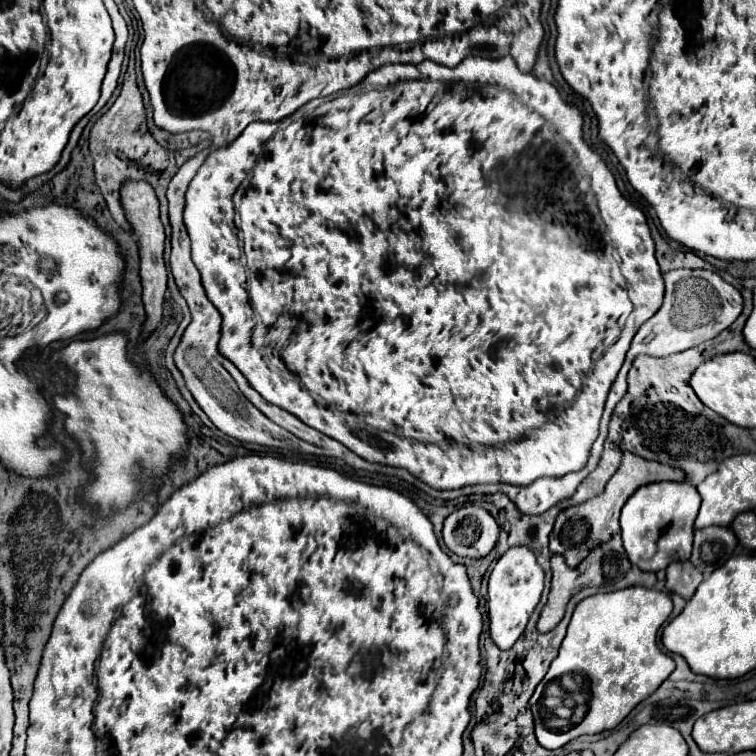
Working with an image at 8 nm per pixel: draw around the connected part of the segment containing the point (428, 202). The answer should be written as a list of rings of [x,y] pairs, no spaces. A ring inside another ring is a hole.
[[[467,56],[455,68],[447,68],[429,60],[421,64],[381,66],[381,70],[373,70],[357,86],[337,92],[331,96],[331,100],[323,100],[319,106],[313,106],[313,102],[305,104],[283,122],[285,130],[277,130],[278,122],[249,124],[237,140],[207,156],[207,162],[199,168],[199,174],[191,180],[185,194],[185,226],[191,236],[193,262],[199,266],[207,298],[223,316],[219,352],[241,370],[249,384],[267,402],[285,408],[287,412],[301,418],[307,426],[313,426],[315,430],[339,440],[367,462],[401,466],[435,490],[455,490],[469,484],[501,482],[529,486],[541,476],[565,476],[567,472],[583,468],[589,458],[591,444],[599,434],[599,420],[605,398],[625,360],[631,338],[639,326],[659,310],[665,288],[661,270],[655,260],[655,244],[645,214],[621,196],[613,174],[600,155],[583,139],[582,113],[573,106],[567,106],[559,98],[553,84],[521,72],[509,56]],[[513,178],[519,180],[517,194],[521,194],[521,199],[509,198],[509,186],[513,186]],[[521,206],[525,206],[529,214],[541,214],[545,222],[539,218],[529,218]],[[373,428],[377,428],[377,438],[365,438],[365,430]]]

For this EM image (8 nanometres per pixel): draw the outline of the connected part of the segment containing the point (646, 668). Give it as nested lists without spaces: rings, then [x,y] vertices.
[[[643,586],[595,594],[575,606],[559,654],[529,700],[541,746],[557,750],[581,734],[613,730],[669,678],[675,662],[659,650],[657,630],[671,610],[667,592]]]

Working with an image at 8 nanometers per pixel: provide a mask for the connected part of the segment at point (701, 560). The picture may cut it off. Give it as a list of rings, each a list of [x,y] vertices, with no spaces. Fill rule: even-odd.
[[[707,526],[703,530],[695,530],[691,562],[703,572],[703,576],[709,576],[717,566],[723,566],[723,562],[731,558],[735,546],[737,538],[731,528]]]

